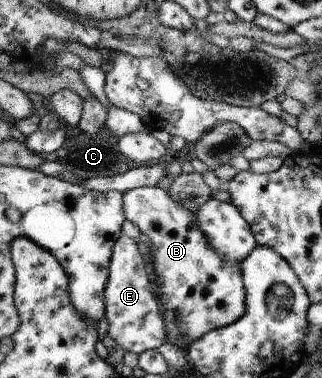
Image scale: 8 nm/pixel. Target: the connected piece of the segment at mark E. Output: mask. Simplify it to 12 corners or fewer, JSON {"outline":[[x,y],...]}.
{"outline":[[136,239],[114,245],[107,334],[125,352],[166,342]]}

